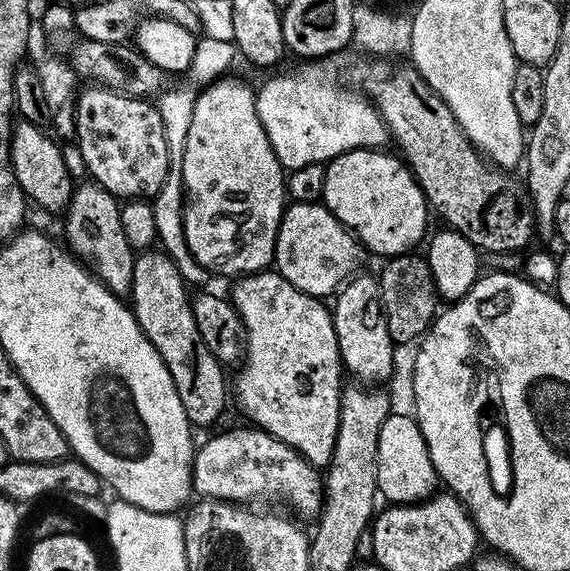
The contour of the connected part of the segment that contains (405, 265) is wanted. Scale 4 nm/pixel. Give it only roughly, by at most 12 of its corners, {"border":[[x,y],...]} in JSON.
{"border":[[397,254],[378,271],[393,343],[428,333],[438,295],[427,257]]}

